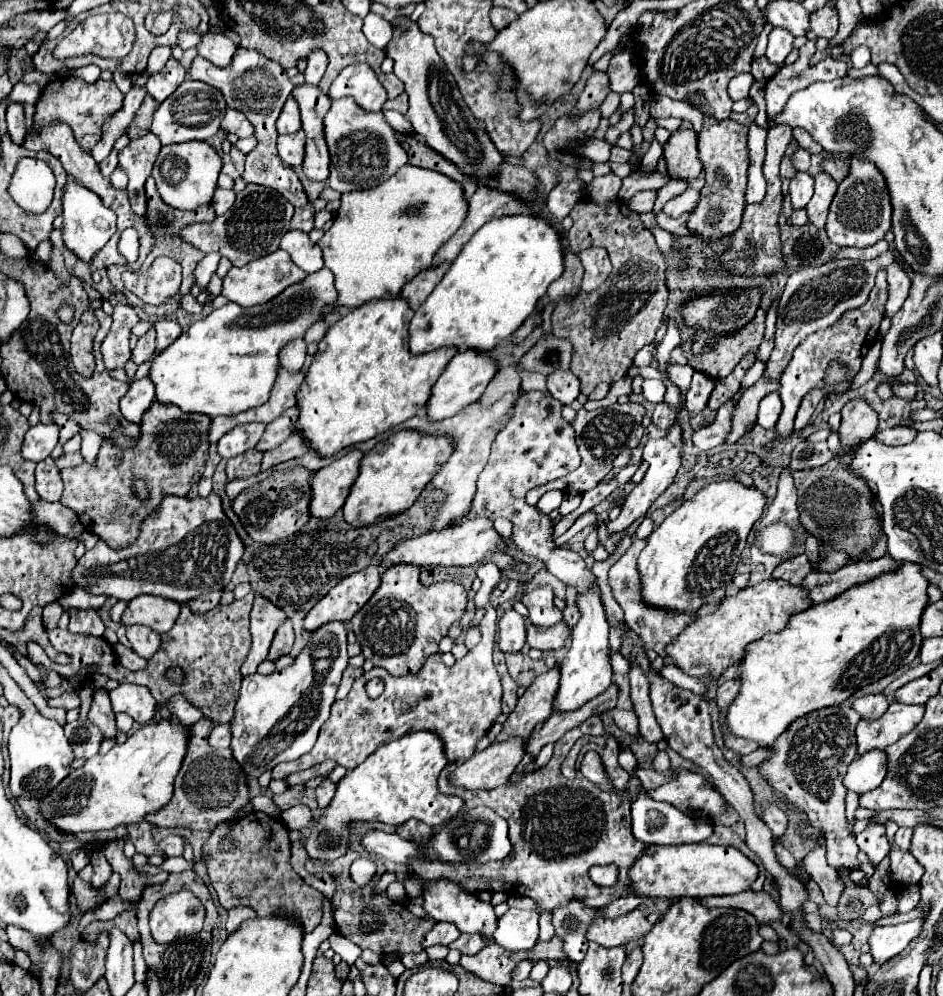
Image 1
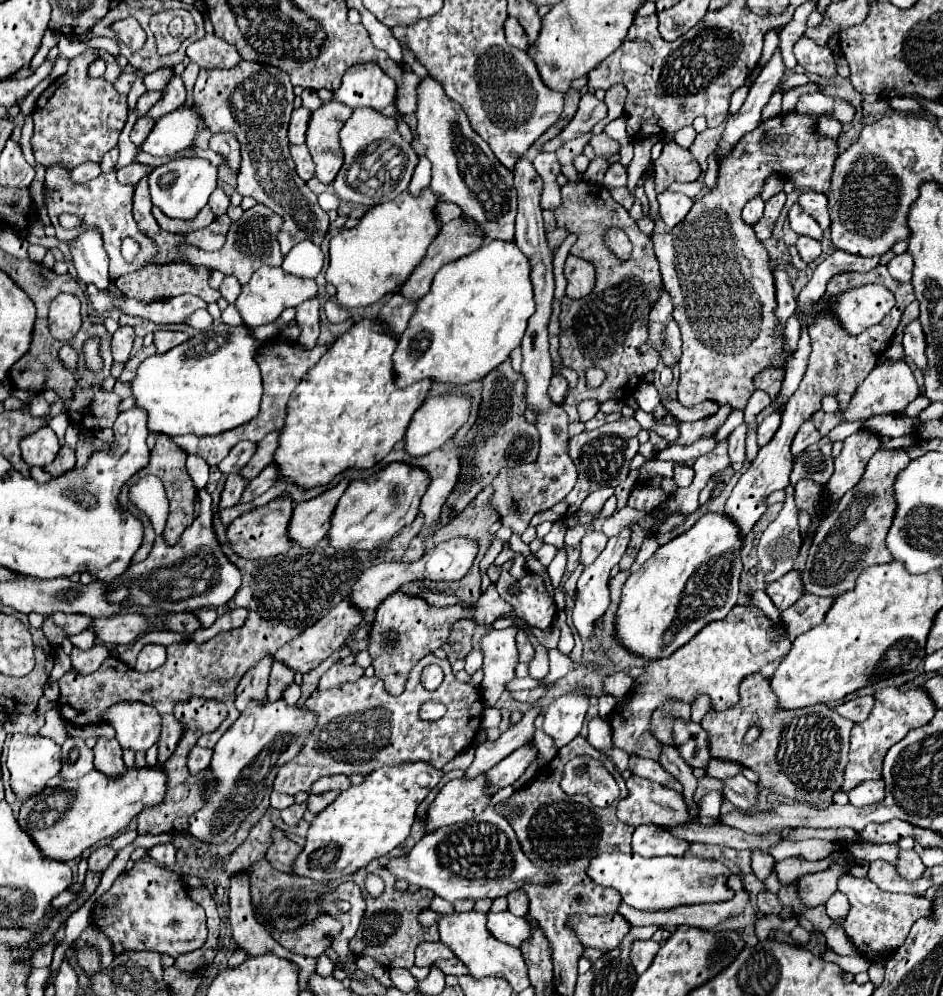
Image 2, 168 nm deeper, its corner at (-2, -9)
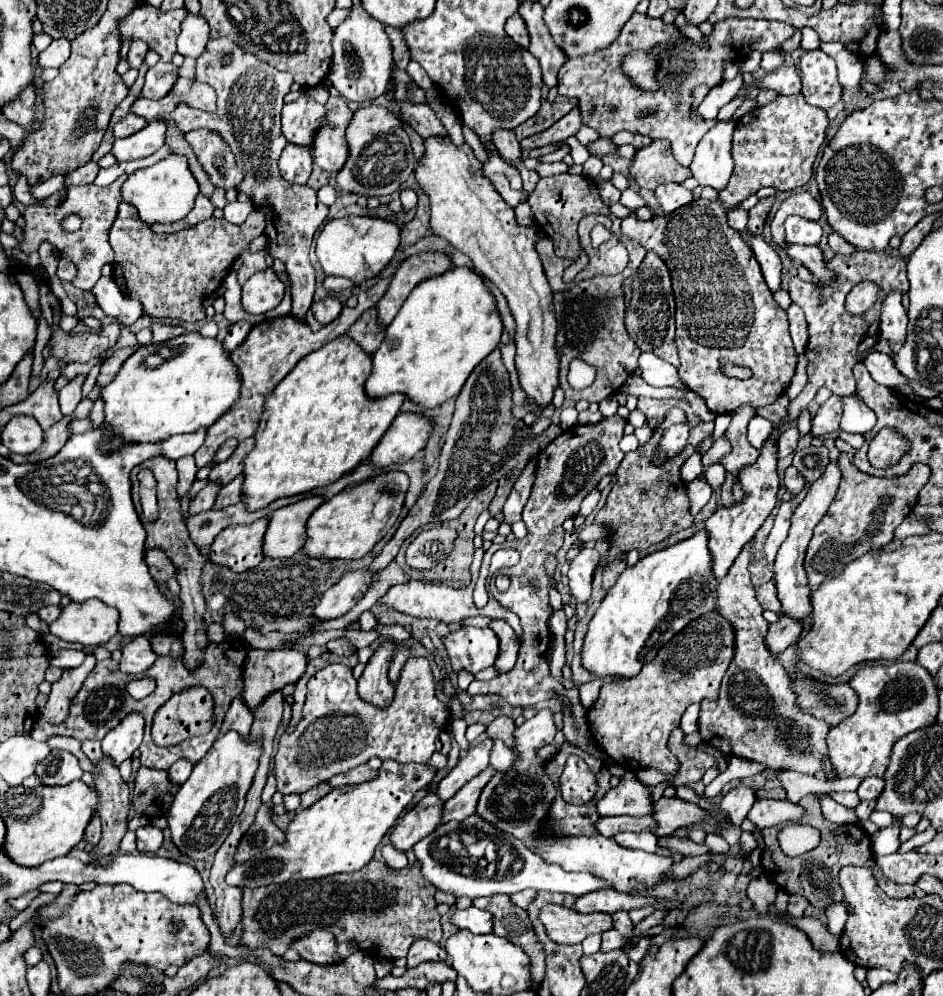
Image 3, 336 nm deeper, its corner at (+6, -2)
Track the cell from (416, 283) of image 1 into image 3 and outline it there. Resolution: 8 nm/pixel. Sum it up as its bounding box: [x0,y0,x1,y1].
[347,306,385,354]

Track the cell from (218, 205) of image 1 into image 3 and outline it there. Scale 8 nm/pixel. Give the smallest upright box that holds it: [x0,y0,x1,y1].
[223,202,253,224]

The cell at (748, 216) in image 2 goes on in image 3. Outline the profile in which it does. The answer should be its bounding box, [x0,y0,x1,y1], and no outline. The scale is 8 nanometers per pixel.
[727,208,749,232]

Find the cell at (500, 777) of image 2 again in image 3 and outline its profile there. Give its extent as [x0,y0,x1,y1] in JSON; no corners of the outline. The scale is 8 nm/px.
[443,766,495,822]

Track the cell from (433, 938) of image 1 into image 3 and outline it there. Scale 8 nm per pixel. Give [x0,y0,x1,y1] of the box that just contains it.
[407,938,447,968]

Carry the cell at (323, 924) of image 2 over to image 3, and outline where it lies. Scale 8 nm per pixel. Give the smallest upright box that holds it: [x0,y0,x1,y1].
[291,930,341,964]

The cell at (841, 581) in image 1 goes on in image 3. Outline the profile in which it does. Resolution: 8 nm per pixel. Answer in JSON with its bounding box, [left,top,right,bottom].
[767,614,801,654]

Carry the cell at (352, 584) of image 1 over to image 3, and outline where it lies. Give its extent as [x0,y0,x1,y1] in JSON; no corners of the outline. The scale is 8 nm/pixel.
[243,646,307,710]

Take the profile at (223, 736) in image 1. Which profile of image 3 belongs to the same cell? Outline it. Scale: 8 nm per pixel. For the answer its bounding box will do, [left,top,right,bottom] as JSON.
[169,758,193,784]

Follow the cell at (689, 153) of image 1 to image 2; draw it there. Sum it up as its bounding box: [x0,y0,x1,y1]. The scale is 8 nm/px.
[655,141,701,191]

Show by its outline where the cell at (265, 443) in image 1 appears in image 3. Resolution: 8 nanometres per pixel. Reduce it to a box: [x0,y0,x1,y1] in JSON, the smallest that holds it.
[209,436,255,486]

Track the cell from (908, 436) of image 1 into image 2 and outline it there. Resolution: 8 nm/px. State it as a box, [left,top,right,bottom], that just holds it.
[801,449,909,597]

